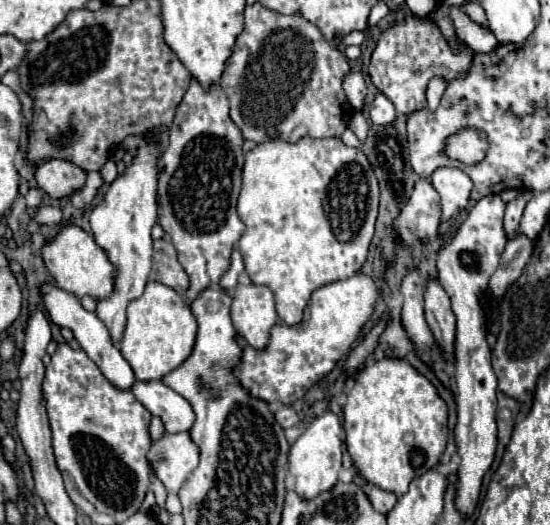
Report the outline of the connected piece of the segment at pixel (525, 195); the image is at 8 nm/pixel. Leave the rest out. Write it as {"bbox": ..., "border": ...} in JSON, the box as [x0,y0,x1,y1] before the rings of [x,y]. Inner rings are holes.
{"bbox":[505,190,533,238],"border":[[[521,190],[515,200],[507,202],[507,210],[505,210],[505,234],[507,234],[507,238],[519,236],[517,226],[519,226],[519,220],[523,216],[523,210],[531,198],[533,198],[531,190]]]}

